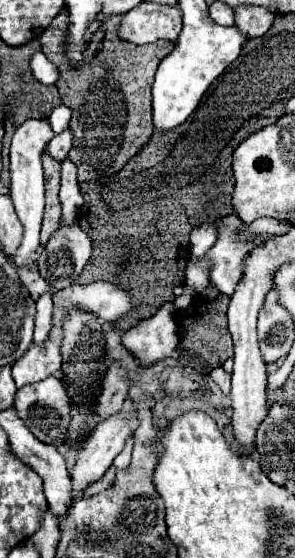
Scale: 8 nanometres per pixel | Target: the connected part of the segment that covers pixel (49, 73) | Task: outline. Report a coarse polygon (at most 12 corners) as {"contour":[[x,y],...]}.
{"contour":[[36,53],[30,59],[34,77],[44,85],[58,81],[58,69]]}

